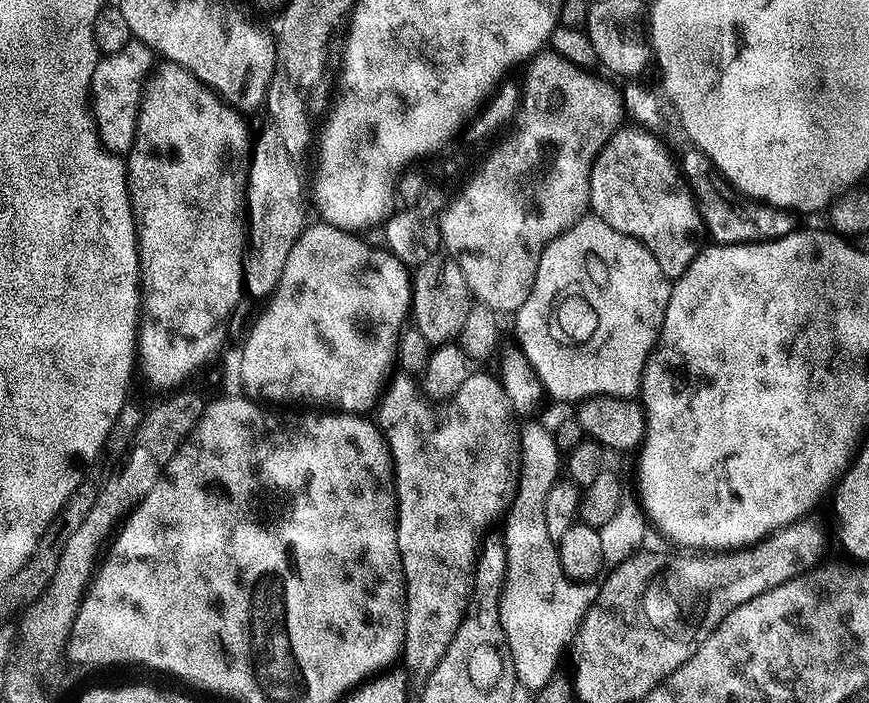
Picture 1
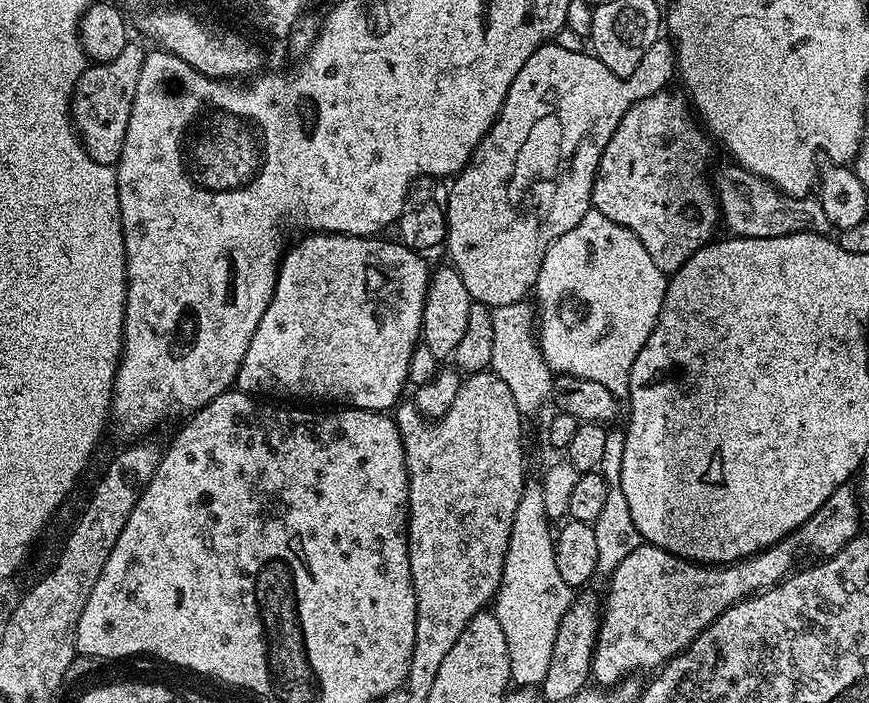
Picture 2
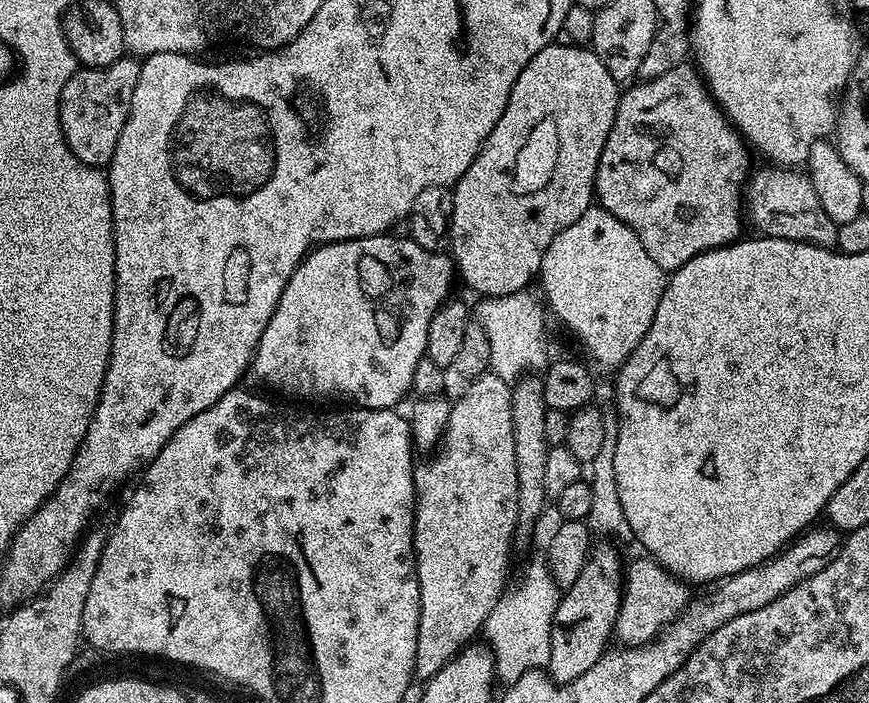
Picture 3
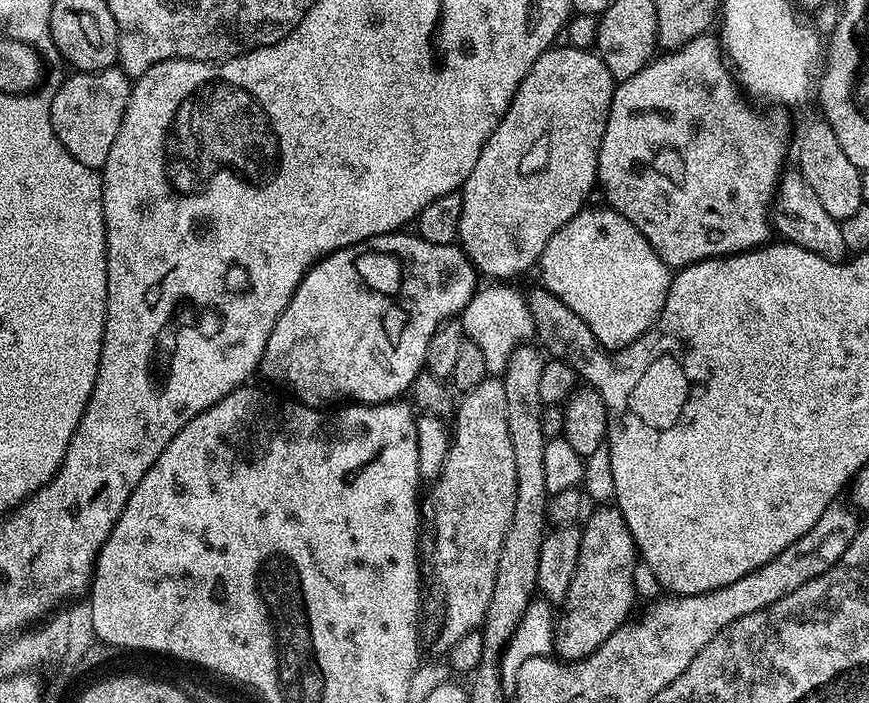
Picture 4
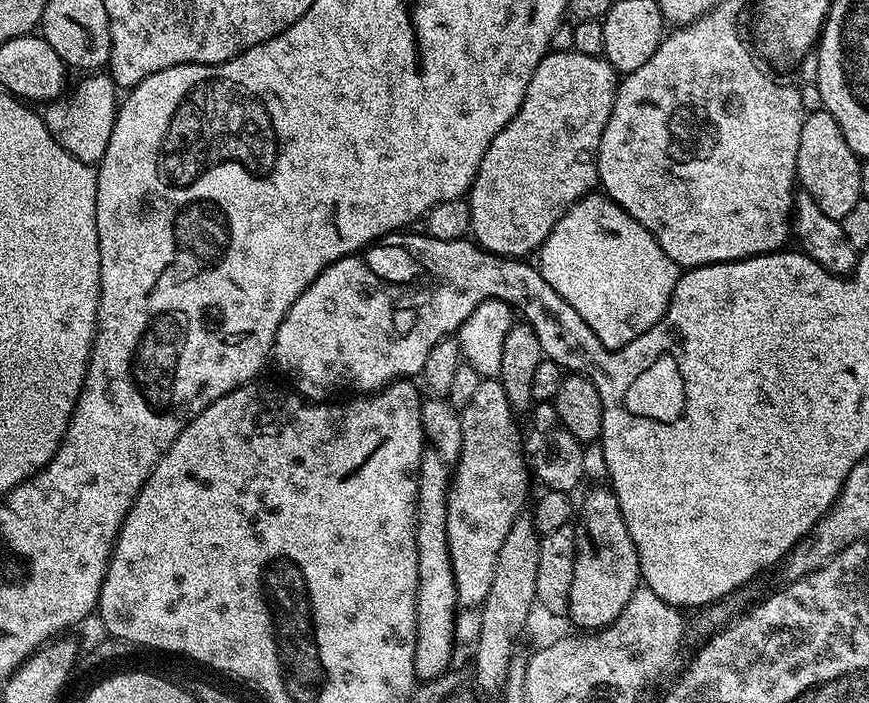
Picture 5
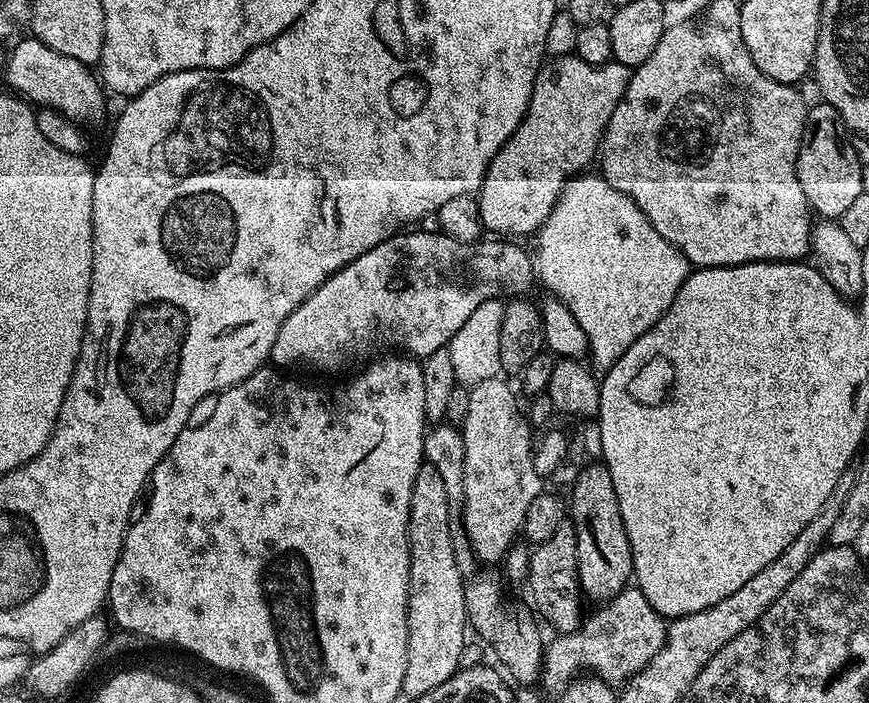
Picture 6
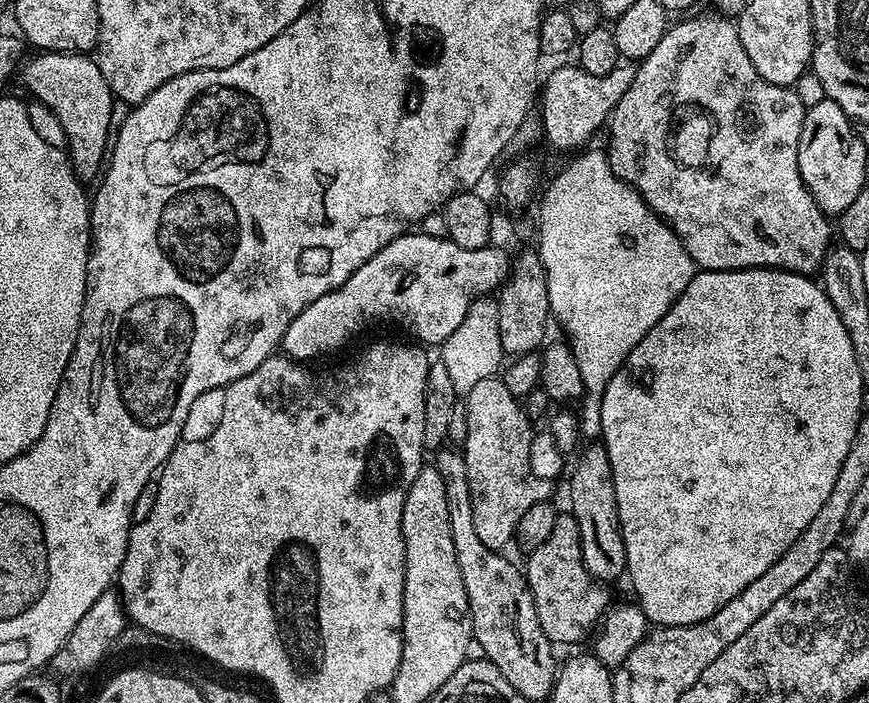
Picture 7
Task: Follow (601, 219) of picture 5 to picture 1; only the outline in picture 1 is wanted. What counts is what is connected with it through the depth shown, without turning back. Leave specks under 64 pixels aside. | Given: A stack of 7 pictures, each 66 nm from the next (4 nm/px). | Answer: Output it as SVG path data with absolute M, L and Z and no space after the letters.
M586 214L573 228L567 228L558 238L554 238L554 242L550 242L546 246L546 250L542 250L534 286L530 290L526 302L522 302L522 306L514 314L516 334L520 338L519 349L543 382L545 393L556 400L574 402L589 395L635 397L640 391L640 379L642 370L648 361L648 354L656 347L656 339L660 336L664 325L666 302L670 302L671 293L672 284L669 277L665 276L662 266L658 266L658 262L654 262L654 254L650 254L650 250L646 246L642 246L640 240L635 240L624 232L614 230L614 226L602 222L600 217L595 214Z

